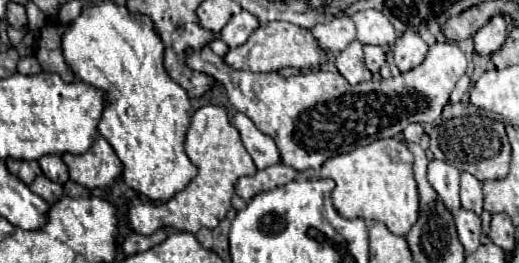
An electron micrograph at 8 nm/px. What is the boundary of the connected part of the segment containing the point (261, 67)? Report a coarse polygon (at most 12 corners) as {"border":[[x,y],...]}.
{"border":[[269,22],[223,58],[237,70],[313,68],[327,54],[307,28]]}

